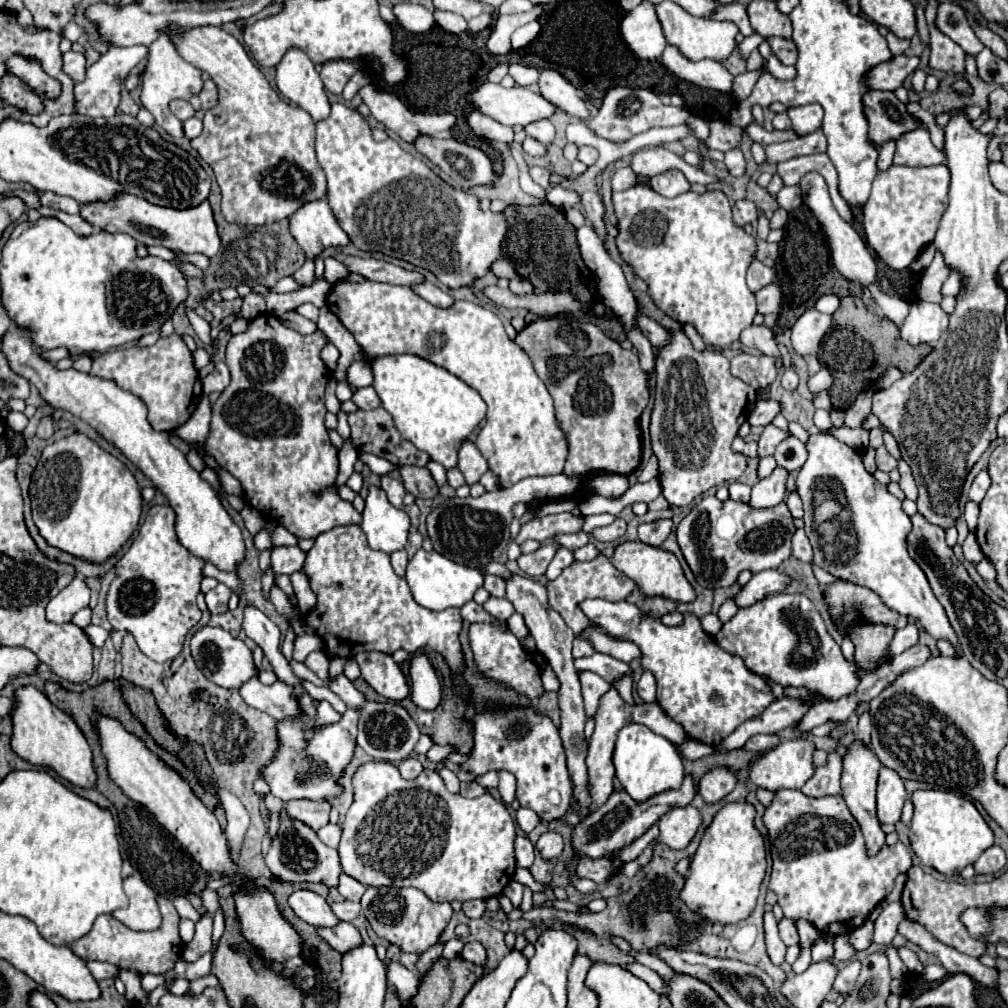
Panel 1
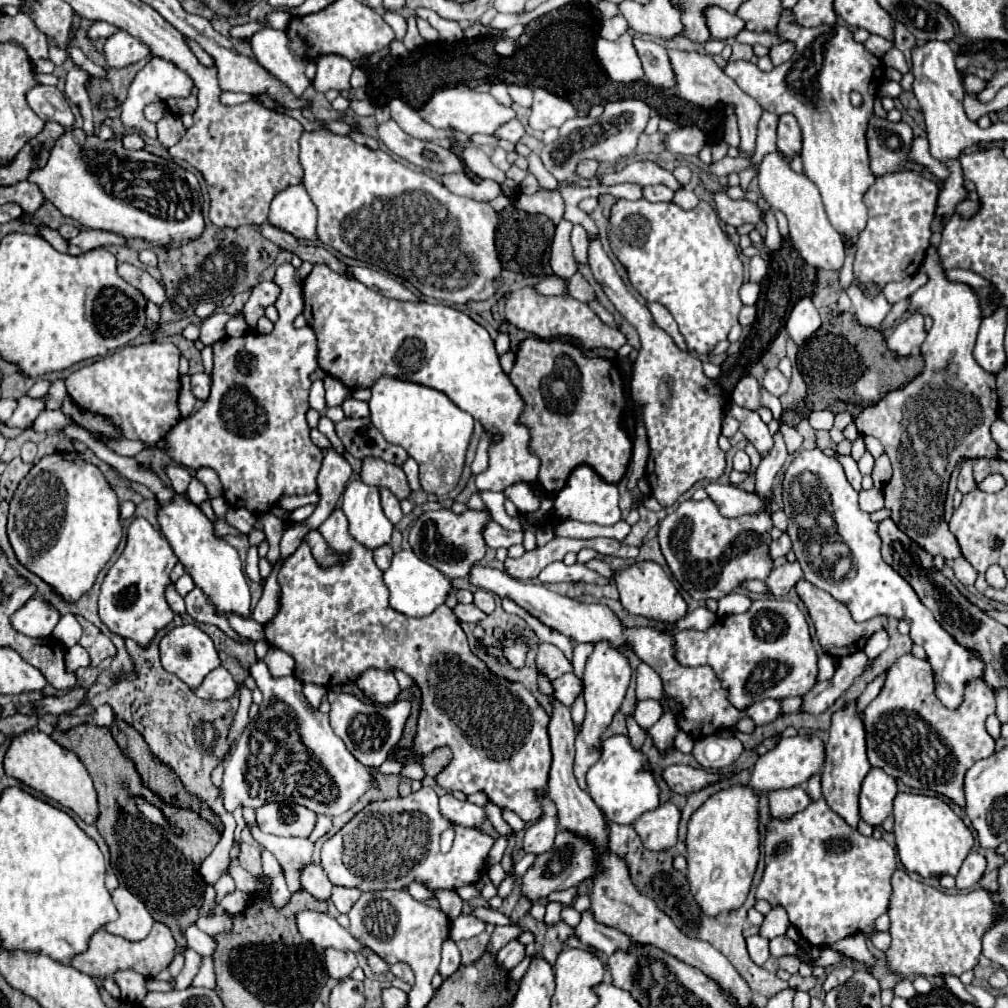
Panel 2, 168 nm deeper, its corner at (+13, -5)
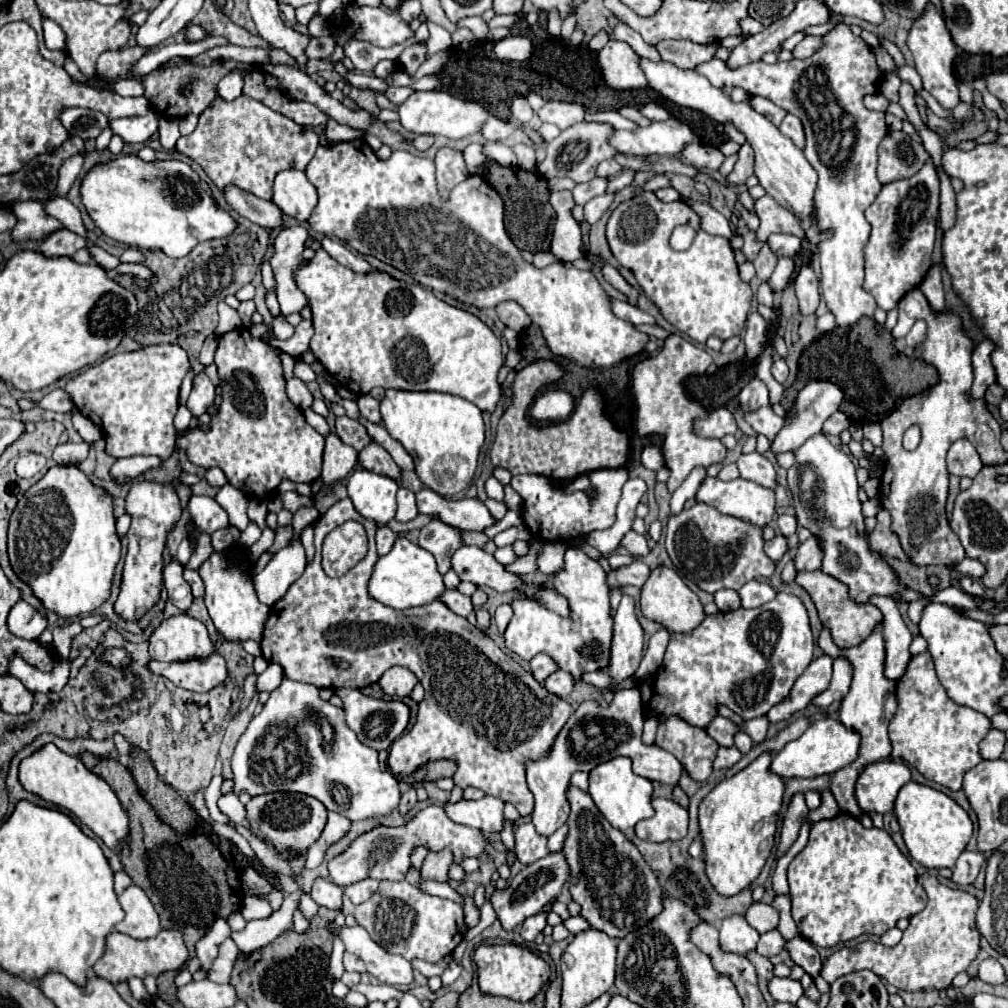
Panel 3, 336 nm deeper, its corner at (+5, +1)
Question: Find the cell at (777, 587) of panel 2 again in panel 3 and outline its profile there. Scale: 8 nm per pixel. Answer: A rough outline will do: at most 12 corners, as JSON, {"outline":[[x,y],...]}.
{"outline":[[811,535],[795,555],[797,571],[817,571],[823,561],[819,537]]}

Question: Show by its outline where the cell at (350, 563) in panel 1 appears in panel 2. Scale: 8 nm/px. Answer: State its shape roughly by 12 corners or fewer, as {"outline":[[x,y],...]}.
{"outline":[[335,509],[343,555],[283,563],[267,641],[303,683],[421,687],[413,751],[447,791],[543,817],[549,715],[447,605],[405,617]]}

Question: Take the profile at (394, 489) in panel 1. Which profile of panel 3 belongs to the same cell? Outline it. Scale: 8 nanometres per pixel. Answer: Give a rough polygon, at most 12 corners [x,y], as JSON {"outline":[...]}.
{"outline":[[401,487],[397,493],[397,521],[411,521],[419,511],[415,493]]}

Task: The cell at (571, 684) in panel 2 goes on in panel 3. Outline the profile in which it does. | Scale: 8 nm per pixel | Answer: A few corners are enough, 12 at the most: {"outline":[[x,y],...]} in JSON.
{"outline":[[555,671],[545,679],[543,687],[557,697],[573,691],[571,675]]}

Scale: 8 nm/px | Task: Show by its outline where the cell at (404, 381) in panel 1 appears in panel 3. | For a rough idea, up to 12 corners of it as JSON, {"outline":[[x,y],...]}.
{"outline":[[387,391],[381,417],[429,489],[471,483],[481,411],[449,393]]}

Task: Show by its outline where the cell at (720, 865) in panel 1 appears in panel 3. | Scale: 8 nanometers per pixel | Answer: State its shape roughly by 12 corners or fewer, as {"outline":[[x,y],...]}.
{"outline":[[771,753],[699,805],[707,877],[749,887],[773,849],[785,783]]}

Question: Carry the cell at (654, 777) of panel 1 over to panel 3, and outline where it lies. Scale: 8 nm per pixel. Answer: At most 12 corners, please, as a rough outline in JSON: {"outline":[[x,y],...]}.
{"outline":[[615,757],[589,773],[589,795],[629,840],[653,817],[653,785]]}

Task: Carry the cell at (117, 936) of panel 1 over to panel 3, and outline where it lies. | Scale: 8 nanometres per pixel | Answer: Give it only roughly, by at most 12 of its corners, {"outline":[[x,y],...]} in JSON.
{"outline":[[113,931],[93,971],[109,983],[177,971],[179,931],[145,941]]}

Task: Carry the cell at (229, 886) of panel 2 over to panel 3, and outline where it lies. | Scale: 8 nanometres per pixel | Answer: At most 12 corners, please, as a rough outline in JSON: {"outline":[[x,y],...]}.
{"outline":[[223,919],[197,943],[197,957],[203,965],[193,975],[201,981],[217,959],[219,945],[231,935]]}

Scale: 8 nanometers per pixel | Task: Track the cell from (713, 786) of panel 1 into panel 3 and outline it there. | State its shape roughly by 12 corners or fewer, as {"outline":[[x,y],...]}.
{"outline":[[635,687],[583,701],[547,755],[525,761],[531,817],[549,837],[567,821],[575,771],[623,755],[675,785],[681,763],[641,741]]}

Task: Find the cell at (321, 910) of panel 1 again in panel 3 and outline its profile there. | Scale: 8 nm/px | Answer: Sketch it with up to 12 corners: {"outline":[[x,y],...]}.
{"outline":[[341,927],[349,953],[385,985],[411,985],[413,967],[363,927]]}

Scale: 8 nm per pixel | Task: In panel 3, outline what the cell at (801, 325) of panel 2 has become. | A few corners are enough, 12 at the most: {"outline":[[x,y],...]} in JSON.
{"outline":[[803,265],[795,277],[795,293],[803,315],[819,305],[819,279]]}

